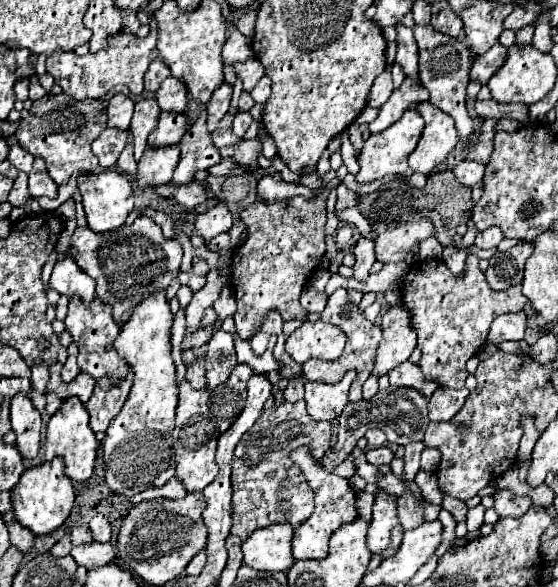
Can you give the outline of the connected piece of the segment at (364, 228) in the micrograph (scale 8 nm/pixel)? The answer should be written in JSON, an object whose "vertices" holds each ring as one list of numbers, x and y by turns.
{"vertices":[[356,207,335,212,335,215,339,220,354,224,361,234,370,236,372,239,377,238,377,235,372,233,372,227,368,219]]}

